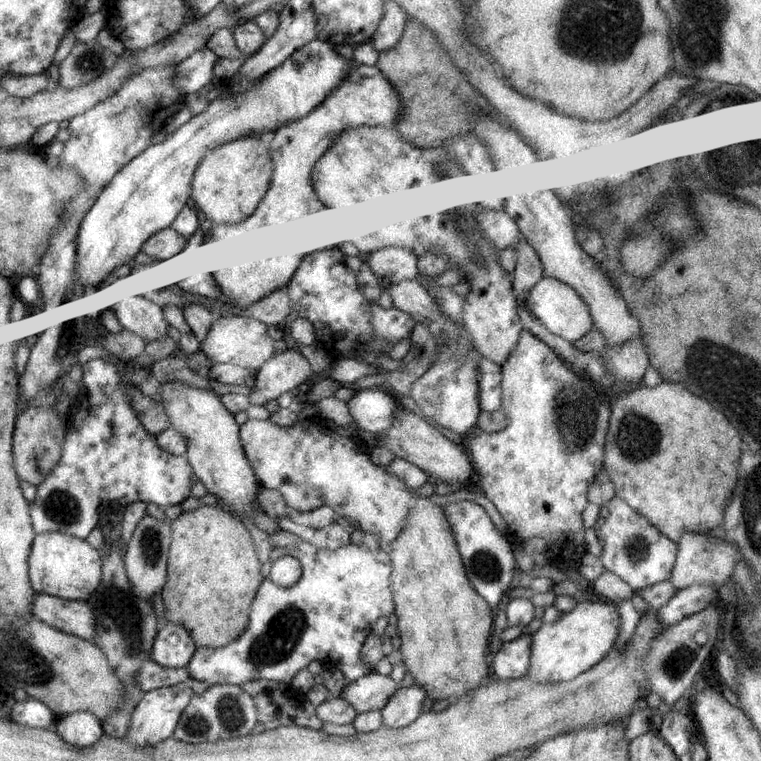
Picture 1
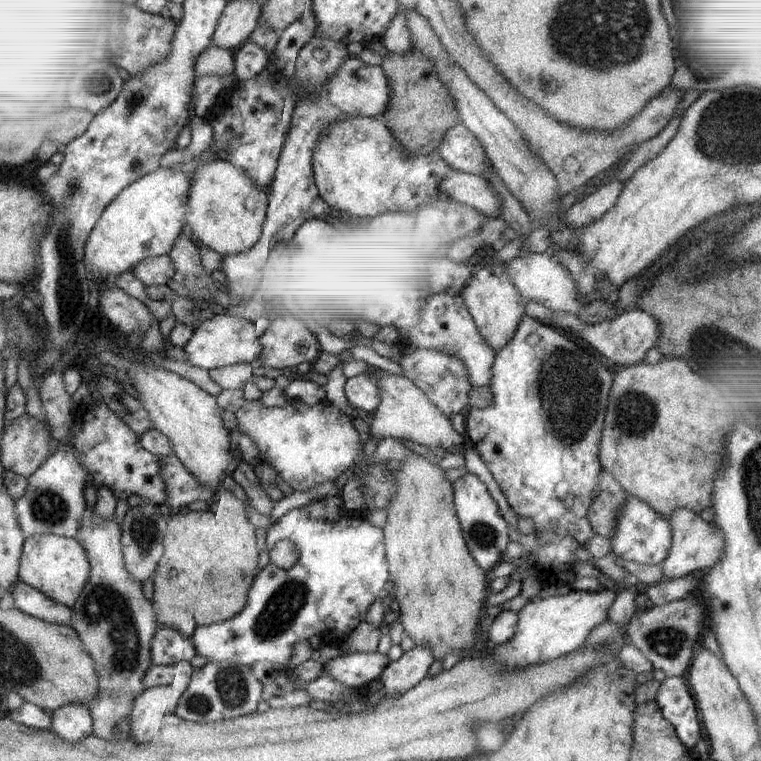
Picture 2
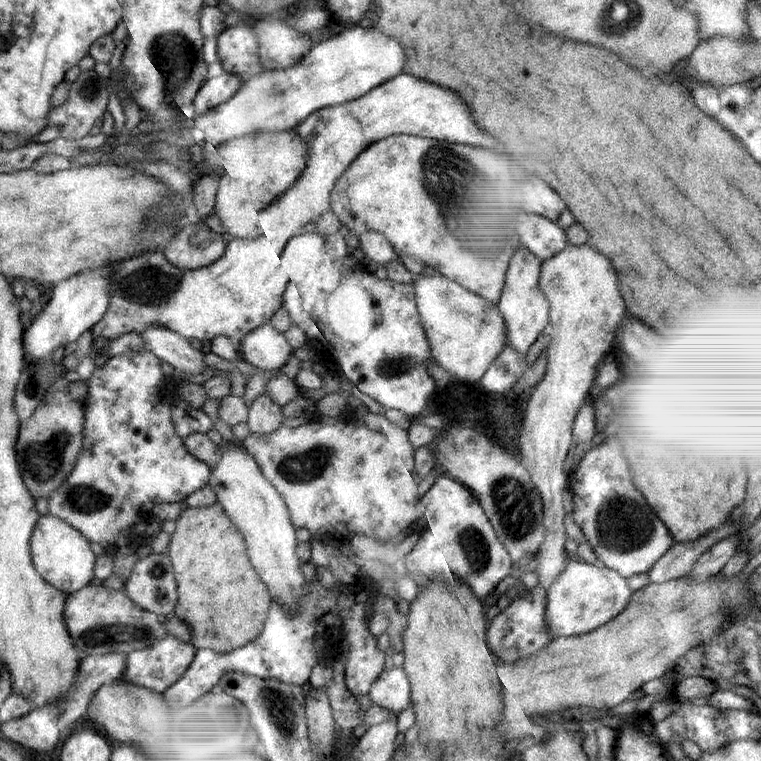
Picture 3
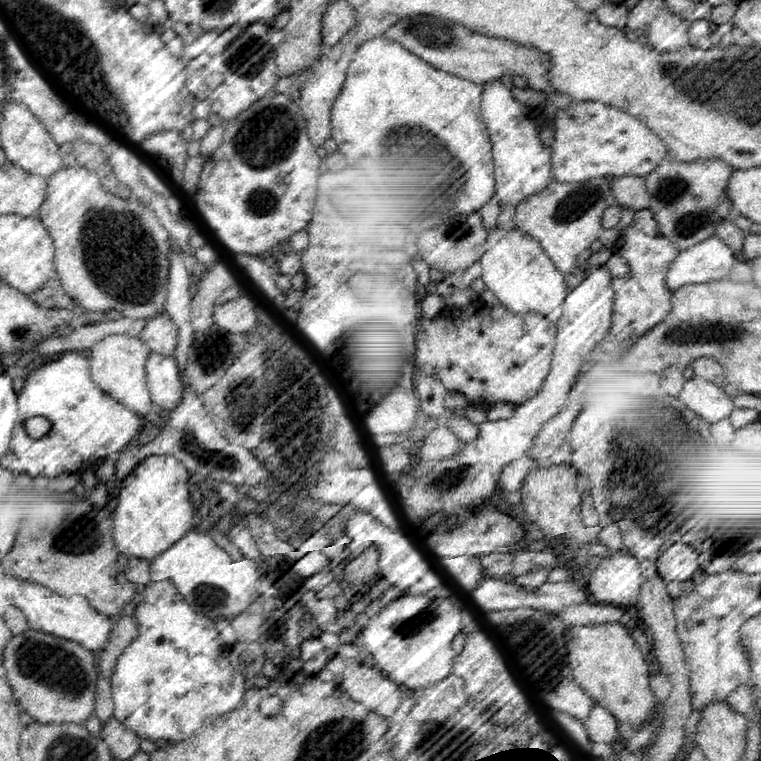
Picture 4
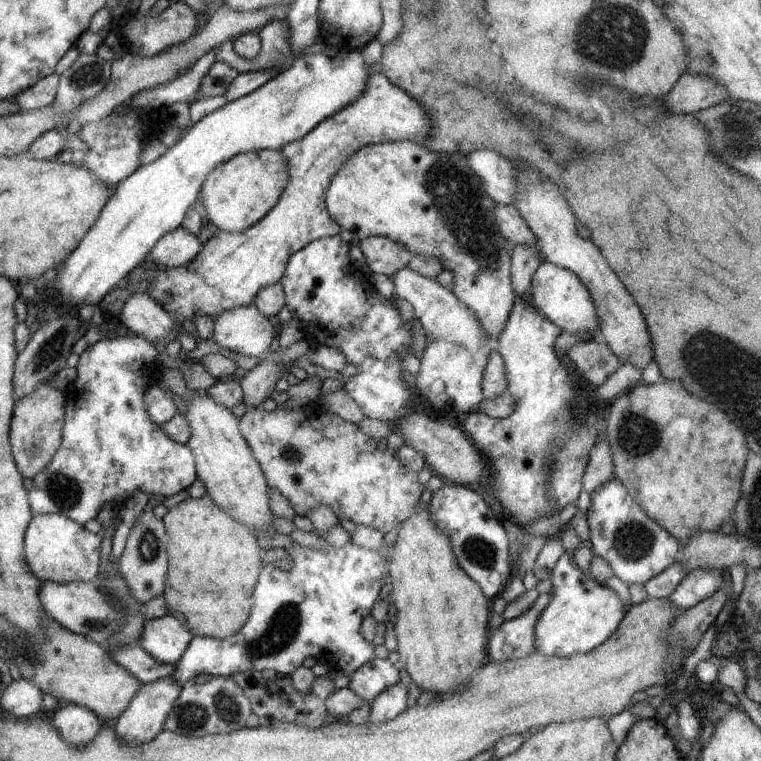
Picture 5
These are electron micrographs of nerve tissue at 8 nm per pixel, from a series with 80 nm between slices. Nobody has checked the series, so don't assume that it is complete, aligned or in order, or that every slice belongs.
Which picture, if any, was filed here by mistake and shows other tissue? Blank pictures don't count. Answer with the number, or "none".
4

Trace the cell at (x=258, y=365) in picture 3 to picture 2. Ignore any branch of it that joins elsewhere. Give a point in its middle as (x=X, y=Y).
(x=223, y=340)

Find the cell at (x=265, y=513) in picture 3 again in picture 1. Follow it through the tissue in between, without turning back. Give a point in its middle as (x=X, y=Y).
(x=215, y=448)

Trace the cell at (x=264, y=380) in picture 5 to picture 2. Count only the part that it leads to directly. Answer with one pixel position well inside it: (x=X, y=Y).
(x=288, y=342)

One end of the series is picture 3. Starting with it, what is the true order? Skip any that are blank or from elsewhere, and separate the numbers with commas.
3, 5, 1, 2

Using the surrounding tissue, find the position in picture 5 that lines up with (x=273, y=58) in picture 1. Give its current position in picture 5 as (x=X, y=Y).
(x=276, y=67)

